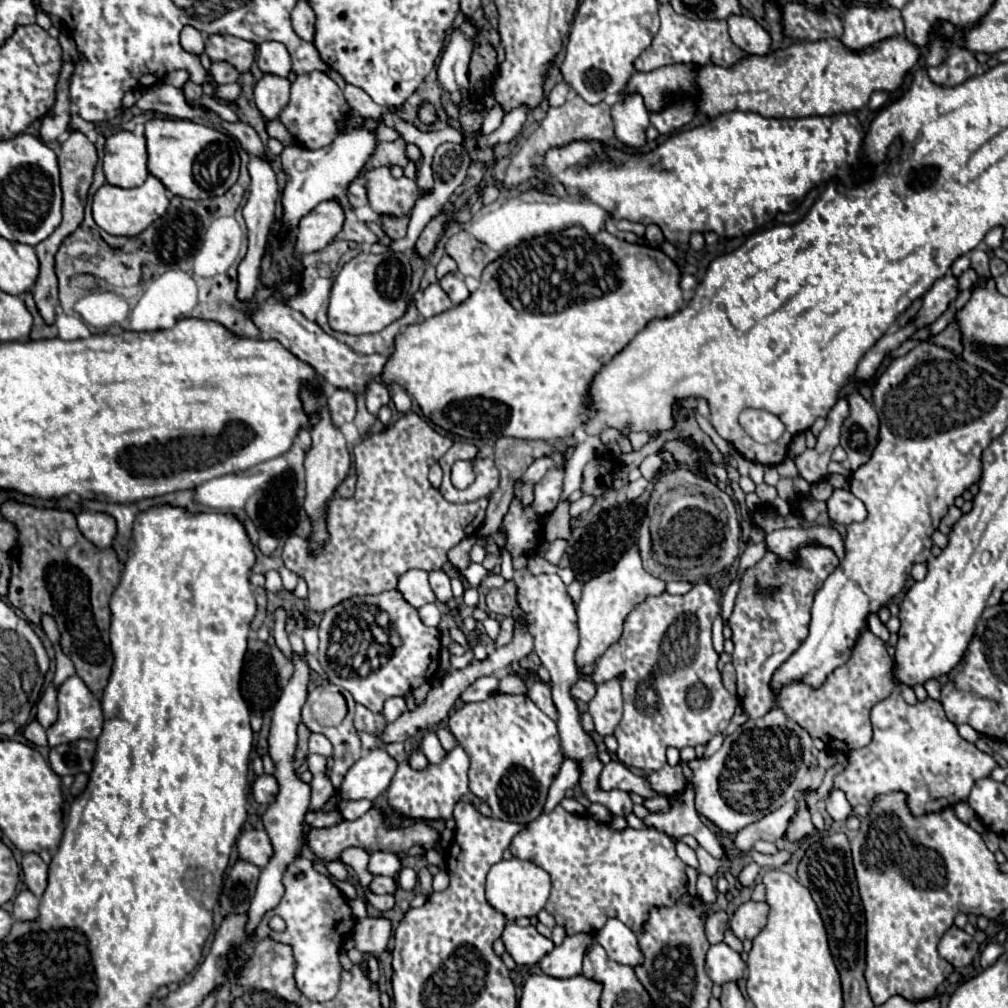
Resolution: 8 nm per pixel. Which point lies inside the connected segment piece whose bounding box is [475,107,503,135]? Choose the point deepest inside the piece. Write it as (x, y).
(492, 120)

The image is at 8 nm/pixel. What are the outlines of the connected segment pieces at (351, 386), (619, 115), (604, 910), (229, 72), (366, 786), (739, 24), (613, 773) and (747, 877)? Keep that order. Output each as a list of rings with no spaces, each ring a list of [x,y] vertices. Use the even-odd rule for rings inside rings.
[[[269,301],[261,309],[257,309],[253,315],[255,325],[267,333],[271,339],[279,341],[285,349],[289,349],[295,357],[305,361],[315,369],[315,373],[331,387],[343,389],[343,391],[353,391],[353,395],[367,393],[367,385],[373,377],[377,377],[387,361],[385,355],[359,355],[345,343],[337,341],[335,337],[327,335],[317,323],[309,321],[303,313],[293,311],[287,303],[283,301]]]
[[[619,95],[619,101],[611,107],[611,117],[615,121],[615,135],[623,145],[639,149],[639,147],[643,147],[647,143],[645,129],[649,127],[649,113],[647,113],[647,109],[643,105],[641,95]]]
[[[561,805],[529,823],[527,829],[511,841],[511,853],[519,859],[529,859],[549,873],[553,889],[545,911],[555,917],[557,925],[565,927],[567,935],[595,935],[611,917],[623,921],[633,933],[637,933],[645,925],[645,919],[649,919],[649,911],[653,907],[669,907],[669,903],[677,903],[677,899],[685,895],[689,883],[685,875],[685,863],[679,859],[673,839],[663,831],[655,827],[625,827],[623,831],[615,831],[609,823],[595,821],[591,815],[573,815]]]
[[[211,61],[211,73],[219,85],[235,83],[239,79],[239,71],[227,61]]]
[[[373,747],[347,771],[341,789],[325,803],[325,811],[337,809],[337,801],[341,797],[375,801],[387,791],[395,771],[397,761],[383,747]]]
[[[731,15],[727,19],[729,35],[737,47],[749,55],[765,55],[771,49],[769,33],[747,15]]]
[[[609,761],[601,775],[599,775],[599,787],[601,791],[621,789],[621,791],[635,791],[641,797],[657,797],[657,793],[649,787],[649,783],[643,779],[643,775],[633,773],[619,761]]]
[[[753,863],[753,865],[745,865],[745,867],[741,869],[741,873],[739,873],[741,885],[743,885],[743,887],[753,887],[753,881],[755,881],[757,873],[759,873],[759,867],[757,867],[755,863]]]

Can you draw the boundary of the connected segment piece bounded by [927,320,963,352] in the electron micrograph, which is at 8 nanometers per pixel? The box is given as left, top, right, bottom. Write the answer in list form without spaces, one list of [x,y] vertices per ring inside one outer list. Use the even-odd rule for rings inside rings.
[[[952,320],[948,326],[939,334],[932,335],[928,338],[930,343],[949,349],[953,352],[962,351],[962,335],[957,323]]]

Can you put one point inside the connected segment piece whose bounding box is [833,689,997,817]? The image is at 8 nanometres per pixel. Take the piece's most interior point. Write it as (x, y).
(916, 750)

